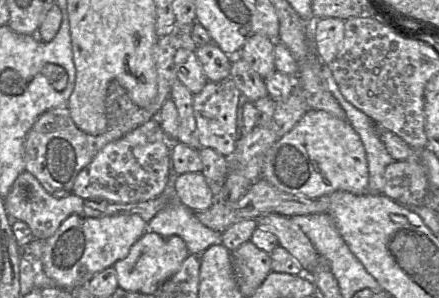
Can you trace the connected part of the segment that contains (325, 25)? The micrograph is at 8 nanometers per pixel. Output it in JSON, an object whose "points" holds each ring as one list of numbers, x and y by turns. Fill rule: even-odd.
{"points":[[323,17,317,20,315,50,323,63,329,64,336,56,344,38,344,20]]}

